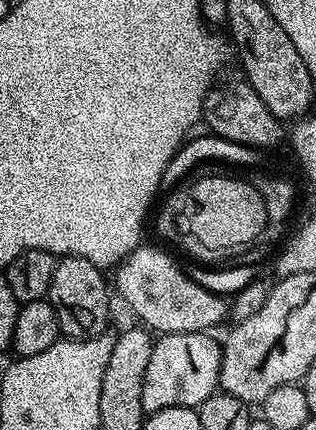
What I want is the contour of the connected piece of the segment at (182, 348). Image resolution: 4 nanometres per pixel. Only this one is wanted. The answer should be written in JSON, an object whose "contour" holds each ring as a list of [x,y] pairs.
{"contour":[[[186,332],[185,334],[163,334],[152,343],[149,370],[145,370],[145,386],[141,390],[141,406],[144,413],[165,410],[173,406],[198,409],[219,388],[219,371],[223,361],[220,341],[214,340],[211,332]]]}

